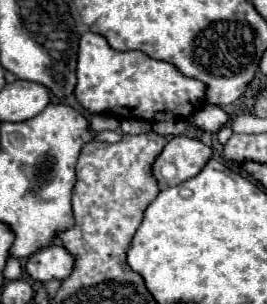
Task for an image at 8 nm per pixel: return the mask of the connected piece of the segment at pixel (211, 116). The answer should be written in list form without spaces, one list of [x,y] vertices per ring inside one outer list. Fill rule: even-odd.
[[[205,104],[201,106],[191,118],[189,122],[195,124],[197,128],[201,130],[207,130],[207,132],[219,132],[219,128],[223,124],[227,124],[229,116],[219,108],[219,106],[213,106],[213,104]]]

